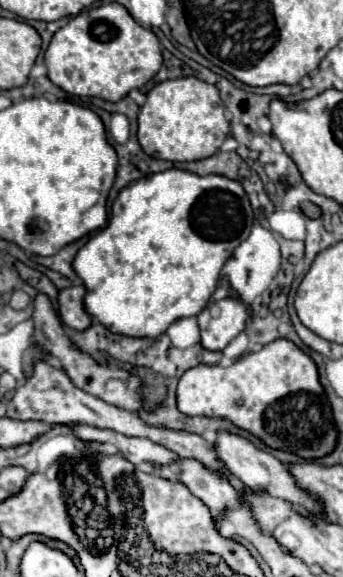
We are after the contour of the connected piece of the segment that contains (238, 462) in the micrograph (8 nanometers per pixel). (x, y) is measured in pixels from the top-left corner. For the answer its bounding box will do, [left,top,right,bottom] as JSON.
[214,430,326,516]

